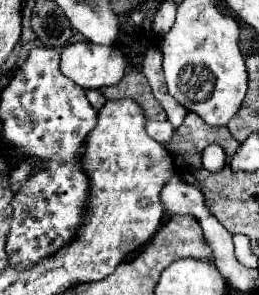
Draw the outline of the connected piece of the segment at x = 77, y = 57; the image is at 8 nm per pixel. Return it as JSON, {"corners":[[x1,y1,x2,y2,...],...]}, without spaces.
{"corners":[[73,43,61,51,61,71,83,89,117,85,125,73,125,57,115,47]]}

